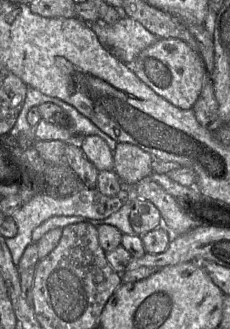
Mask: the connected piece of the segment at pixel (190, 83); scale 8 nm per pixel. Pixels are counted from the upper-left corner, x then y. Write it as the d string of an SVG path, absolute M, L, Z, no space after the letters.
M159 38L154 44L141 51L128 65L156 94L182 110L193 109L208 76L199 52L177 38Z

